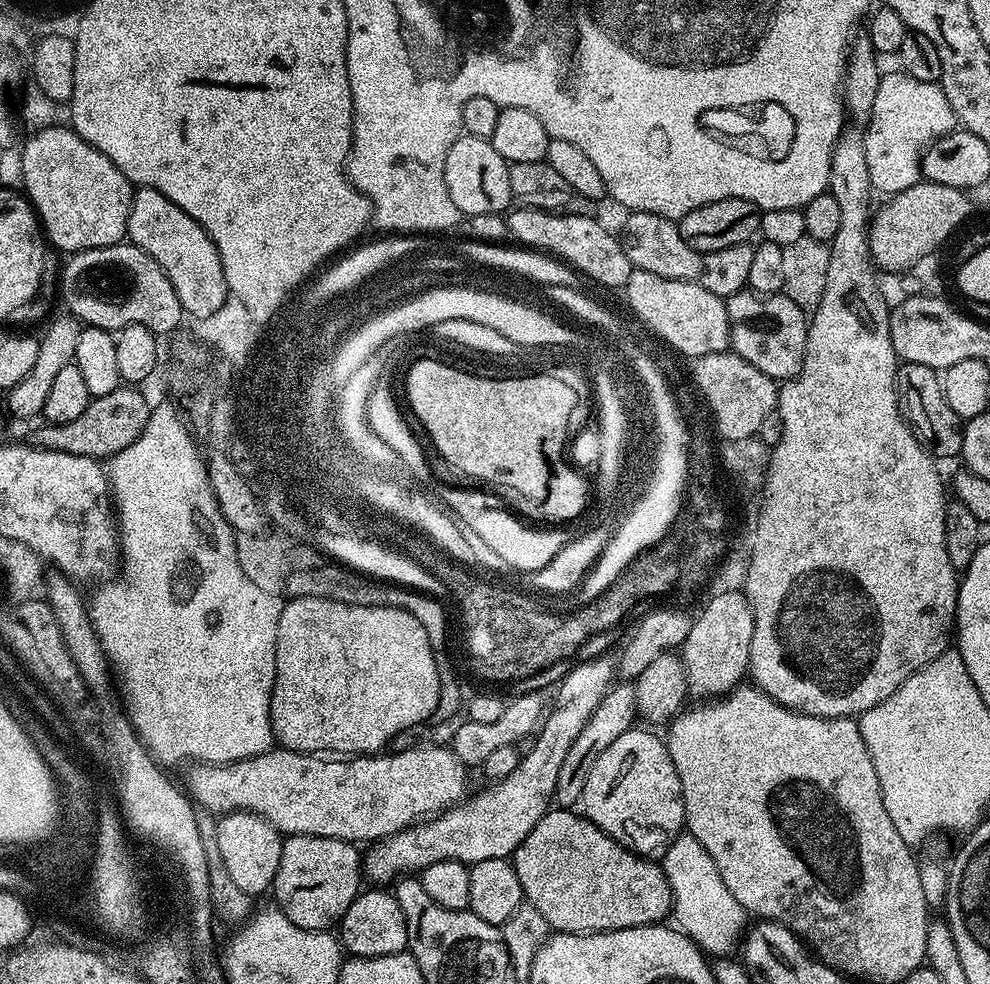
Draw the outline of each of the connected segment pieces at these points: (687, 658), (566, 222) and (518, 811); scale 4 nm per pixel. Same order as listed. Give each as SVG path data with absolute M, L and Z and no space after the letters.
M740 590L718 593L700 613L698 611L695 613L690 634L686 634L682 645L684 673L688 679L691 695L700 696L696 698L720 698L737 687L749 671L750 642L754 642L754 614L748 597Z
M516 206L507 213L508 235L525 249L547 253L573 268L581 277L589 276L608 288L623 289L632 273L630 258L626 258L624 245L616 240L596 220L588 216L566 216L559 211Z
M596 656L593 660L575 664L565 674L556 692L556 701L553 704L551 701L550 711L539 725L536 745L521 755L518 770L495 781L488 786L492 788L478 793L476 797L473 795L442 813L411 824L398 834L375 841L369 847L372 849L362 856L363 875L376 883L373 885L391 885L397 878L423 872L426 866L434 862L457 860L471 866L486 862L486 858L508 858L515 853L526 834L530 834L530 830L534 830L545 812L549 811L556 795L562 762L566 762L570 746L574 746L578 734L582 734L582 726L590 722L590 714L598 710L598 702L602 702L618 672L613 657L611 660L608 656Z

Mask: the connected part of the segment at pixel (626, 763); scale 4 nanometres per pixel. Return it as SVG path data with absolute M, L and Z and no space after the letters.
M634 726L622 738L614 738L602 754L598 754L598 762L590 769L590 778L586 778L586 786L582 797L582 812L593 824L597 824L610 838L614 838L624 848L629 848L640 856L649 858L663 857L667 848L685 831L684 799L682 786L678 778L678 770L674 770L674 762L668 753L667 743L660 740L652 731L644 726Z

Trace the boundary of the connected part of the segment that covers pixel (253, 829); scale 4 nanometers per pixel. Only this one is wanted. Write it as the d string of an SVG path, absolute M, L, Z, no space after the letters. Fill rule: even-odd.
M230 812L221 815L217 824L217 846L230 882L238 886L250 898L259 892L268 892L278 874L278 862L282 858L284 840L270 822L253 812Z

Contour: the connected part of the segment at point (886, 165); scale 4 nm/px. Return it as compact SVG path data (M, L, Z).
M895 70L881 75L878 94L874 97L874 110L864 132L864 149L866 150L866 170L870 170L870 182L877 193L895 194L910 190L910 186L921 183L920 161L924 159L924 150L938 138L942 138L957 127L958 121L946 94L939 83L922 82L909 76L903 70Z

